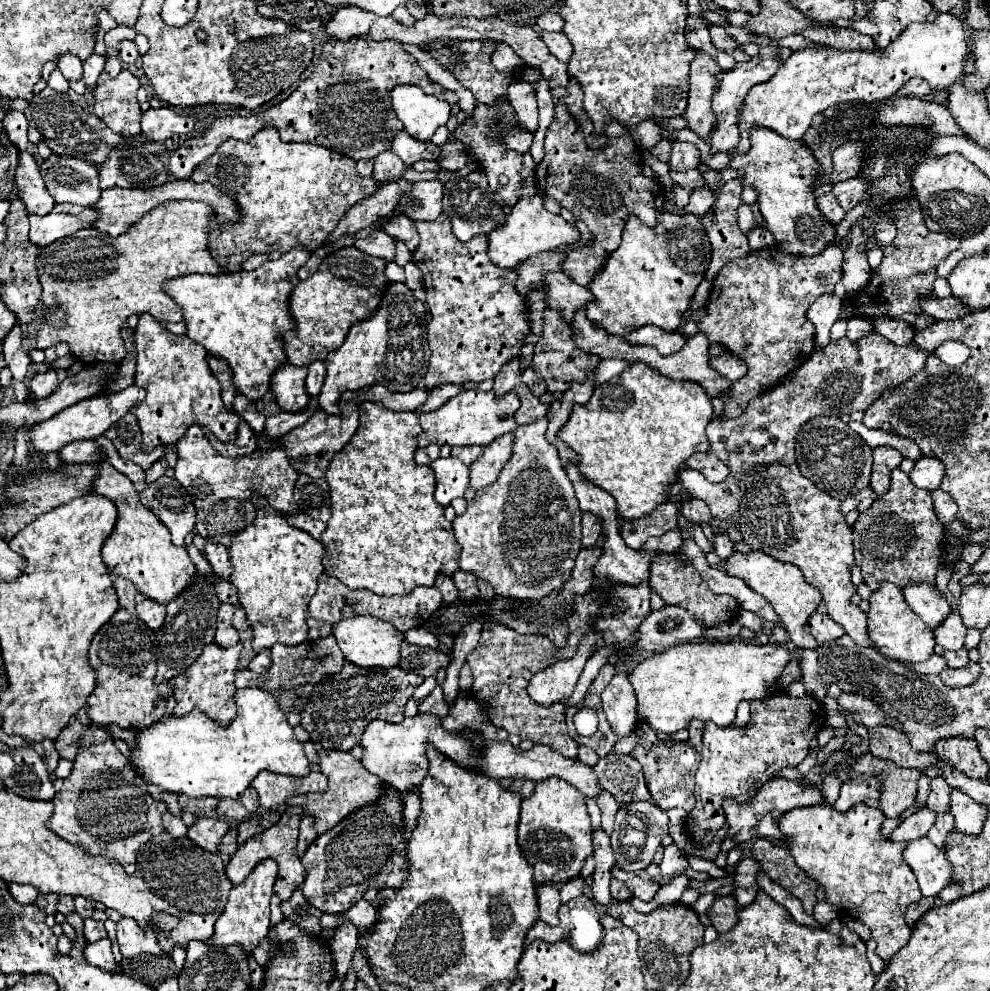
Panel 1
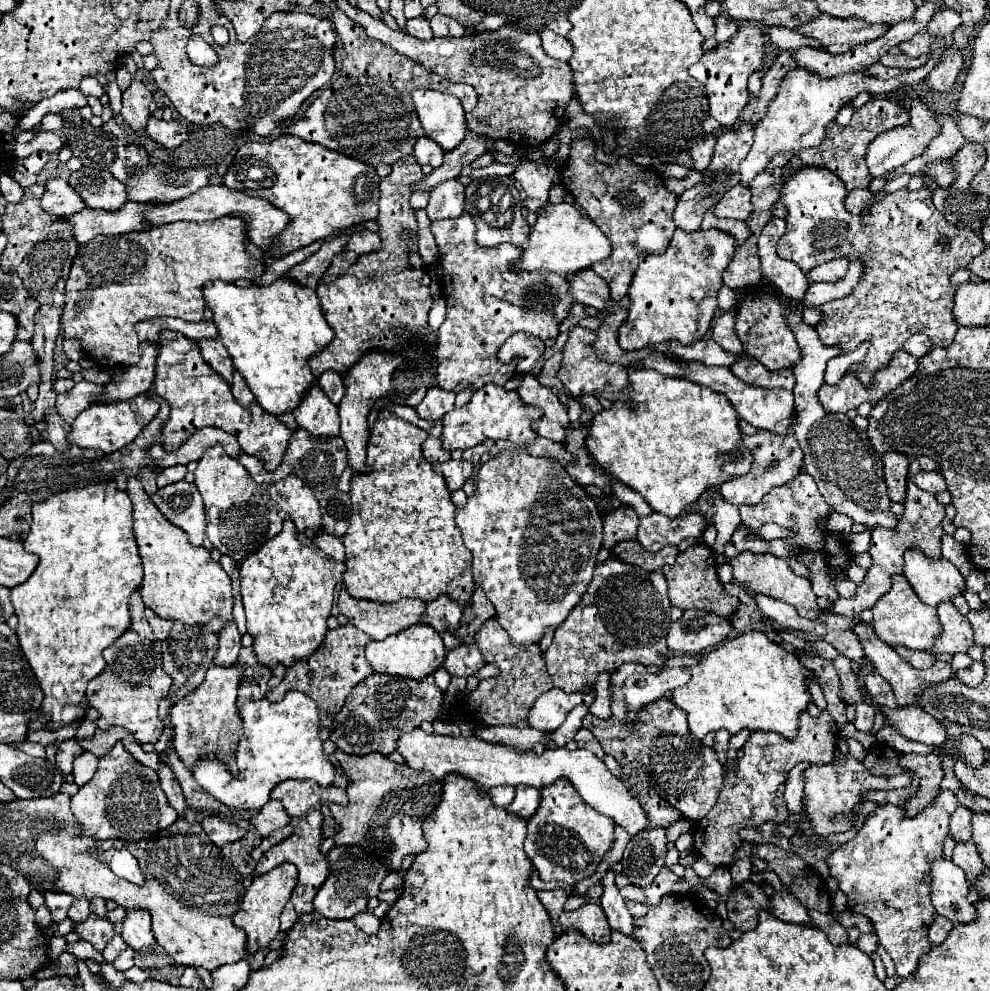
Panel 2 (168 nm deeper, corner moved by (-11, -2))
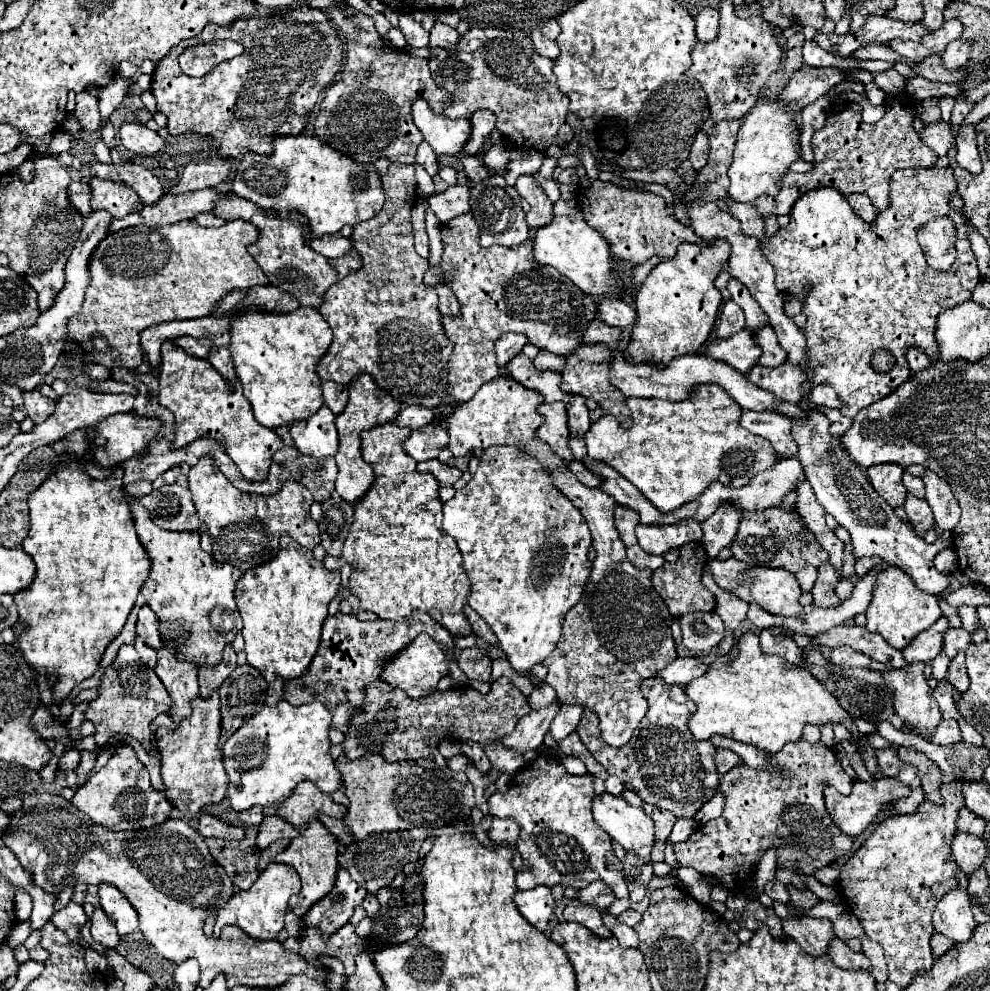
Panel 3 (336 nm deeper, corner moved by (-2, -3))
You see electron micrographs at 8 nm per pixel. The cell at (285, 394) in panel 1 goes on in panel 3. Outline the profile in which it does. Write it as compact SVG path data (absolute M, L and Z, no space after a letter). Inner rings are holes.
M323 405L309 419L293 423L289 433L295 441L295 447L303 455L323 459L323 457L333 457L339 449L339 437L337 437L337 429L335 429L335 415L327 405Z

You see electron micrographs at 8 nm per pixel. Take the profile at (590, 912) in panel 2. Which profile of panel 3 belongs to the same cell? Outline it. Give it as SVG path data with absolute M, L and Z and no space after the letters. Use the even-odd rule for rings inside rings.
M567 905L565 911L565 921L573 921L573 923L581 923L587 929L591 929L597 937L607 939L611 937L611 933L607 931L607 927L601 921L601 911L597 907L589 907L589 905Z

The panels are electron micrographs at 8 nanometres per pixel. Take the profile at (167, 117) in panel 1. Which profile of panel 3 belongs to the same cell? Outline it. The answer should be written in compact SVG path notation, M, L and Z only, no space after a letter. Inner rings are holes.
M123 123L119 137L123 147L135 155L153 155L165 147L165 139L161 139L143 123Z

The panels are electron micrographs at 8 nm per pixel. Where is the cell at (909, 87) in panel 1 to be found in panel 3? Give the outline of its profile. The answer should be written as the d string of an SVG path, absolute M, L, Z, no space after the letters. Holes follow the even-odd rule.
M957 39L947 45L947 49L941 55L943 65L947 69L961 69L971 59L971 43L965 39Z

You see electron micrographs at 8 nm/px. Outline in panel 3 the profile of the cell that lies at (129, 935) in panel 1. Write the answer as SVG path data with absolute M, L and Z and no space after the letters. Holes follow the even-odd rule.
M101 883L99 885L99 903L105 909L105 913L113 919L121 937L139 929L139 919L137 919L135 909L121 895L121 891L117 891L117 887L113 887L109 883Z

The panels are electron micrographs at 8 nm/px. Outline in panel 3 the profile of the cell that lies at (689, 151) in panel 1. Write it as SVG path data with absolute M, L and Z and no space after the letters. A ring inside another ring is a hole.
M699 131L699 135L695 137L695 143L691 147L689 161L693 163L693 167L697 171L701 171L701 167L705 167L705 163L707 163L707 155L709 155L709 137L705 131Z

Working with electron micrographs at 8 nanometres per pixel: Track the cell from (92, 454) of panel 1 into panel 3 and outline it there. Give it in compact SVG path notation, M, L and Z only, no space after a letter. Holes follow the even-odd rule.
M21 391L21 393L25 401L23 407L34 424L42 423L55 411L55 401L49 397L43 397L39 391Z

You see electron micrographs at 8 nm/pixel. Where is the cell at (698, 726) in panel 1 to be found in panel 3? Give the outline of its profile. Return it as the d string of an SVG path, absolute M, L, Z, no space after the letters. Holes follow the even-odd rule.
M717 749L717 757L715 757L715 763L717 763L717 771L719 775L723 775L725 771L737 767L737 763L743 763L741 757L729 749Z

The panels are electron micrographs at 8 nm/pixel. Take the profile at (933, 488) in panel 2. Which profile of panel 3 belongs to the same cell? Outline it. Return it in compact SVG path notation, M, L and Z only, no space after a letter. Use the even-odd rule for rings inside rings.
M903 473L903 485L905 489L915 495L915 497L925 497L925 485L923 485L923 479L921 477L915 477L911 473Z

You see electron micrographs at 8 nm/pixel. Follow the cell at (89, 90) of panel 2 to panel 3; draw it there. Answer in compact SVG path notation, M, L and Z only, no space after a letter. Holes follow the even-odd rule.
M89 91L77 93L77 107L73 117L81 125L83 131L99 131L101 129L101 113L99 113L99 99L93 97Z

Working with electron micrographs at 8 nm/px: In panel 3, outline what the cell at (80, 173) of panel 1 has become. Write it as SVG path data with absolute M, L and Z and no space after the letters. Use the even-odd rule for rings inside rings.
M93 177L91 187L93 187L93 197L91 197L93 211L105 209L115 219L123 219L125 215L129 215L129 211L141 211L143 207L141 199L137 199L137 193L129 191L129 187L125 187L123 183Z

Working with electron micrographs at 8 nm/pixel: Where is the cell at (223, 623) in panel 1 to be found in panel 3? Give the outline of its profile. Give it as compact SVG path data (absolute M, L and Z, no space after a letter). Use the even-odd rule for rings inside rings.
M233 647L225 649L221 665L201 667L199 669L199 697L207 699L213 691L217 691L221 687L221 681L225 681L233 673L233 667L237 667L237 657Z

